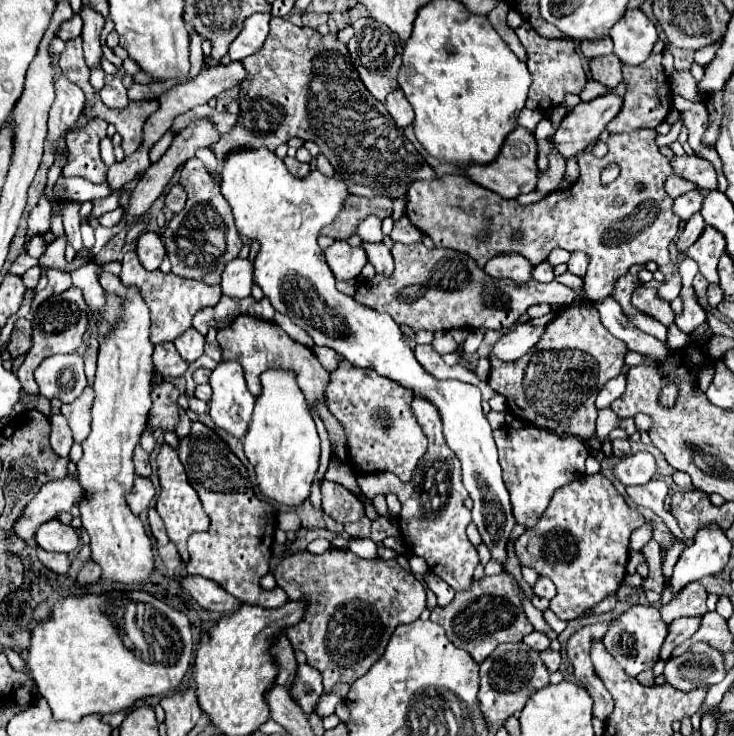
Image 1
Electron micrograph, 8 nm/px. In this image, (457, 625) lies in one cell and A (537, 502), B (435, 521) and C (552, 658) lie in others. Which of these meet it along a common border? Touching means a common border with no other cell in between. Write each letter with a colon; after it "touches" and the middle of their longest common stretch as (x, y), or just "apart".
A: apart
B: touches (467, 589)
C: apart

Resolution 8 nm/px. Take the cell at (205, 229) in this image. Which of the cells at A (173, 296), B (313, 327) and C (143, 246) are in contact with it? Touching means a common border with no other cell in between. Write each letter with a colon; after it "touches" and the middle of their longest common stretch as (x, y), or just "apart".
A: touches (194, 279)
B: touches (231, 213)
C: touches (163, 244)

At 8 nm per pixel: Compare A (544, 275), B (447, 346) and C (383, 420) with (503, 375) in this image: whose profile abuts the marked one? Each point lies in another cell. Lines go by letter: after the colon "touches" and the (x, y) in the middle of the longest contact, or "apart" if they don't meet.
A: apart
B: apart
C: apart

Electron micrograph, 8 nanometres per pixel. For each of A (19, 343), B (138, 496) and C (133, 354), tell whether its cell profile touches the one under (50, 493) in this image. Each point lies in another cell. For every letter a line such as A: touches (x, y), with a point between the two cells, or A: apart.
A: apart
B: apart
C: touches (81, 490)

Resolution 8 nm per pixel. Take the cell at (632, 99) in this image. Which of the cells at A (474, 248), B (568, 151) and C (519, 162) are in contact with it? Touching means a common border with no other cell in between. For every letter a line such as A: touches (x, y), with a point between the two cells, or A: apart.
A: touches (632, 130)
B: touches (616, 114)
C: apart

